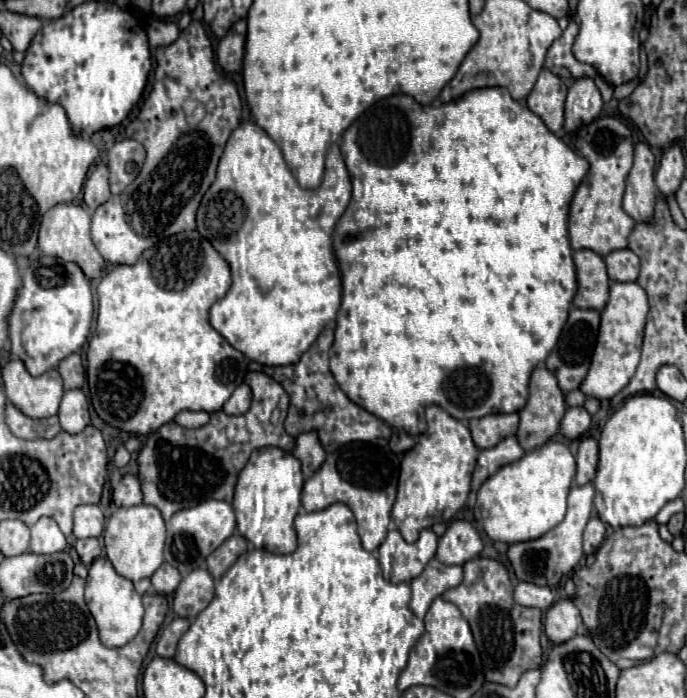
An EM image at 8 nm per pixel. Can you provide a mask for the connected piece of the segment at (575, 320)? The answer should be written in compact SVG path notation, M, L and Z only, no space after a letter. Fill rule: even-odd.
M571 308L569 320L561 332L559 344L555 346L551 356L547 356L547 360L545 360L545 366L557 376L563 392L571 392L571 390L579 388L583 378L587 376L587 370L591 366L591 356L593 356L593 350L597 344L597 332L599 332L599 312L597 310Z

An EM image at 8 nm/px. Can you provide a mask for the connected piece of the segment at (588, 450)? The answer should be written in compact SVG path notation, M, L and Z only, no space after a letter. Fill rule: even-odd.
M583 438L577 452L577 476L575 484L587 484L593 482L595 470L599 462L599 444L595 438Z

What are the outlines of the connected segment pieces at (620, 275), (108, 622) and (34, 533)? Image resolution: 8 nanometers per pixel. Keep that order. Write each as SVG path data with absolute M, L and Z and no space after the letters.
M615 250L605 258L607 274L613 282L635 282L639 276L639 258L629 250Z
M97 558L89 566L89 576L87 576L87 584L85 584L85 602L91 610L91 616L97 622L101 642L107 644L109 648L125 646L127 642L131 642L137 636L137 632L141 628L141 620L143 620L141 594L137 594L131 580L127 580L115 572L113 564L107 558Z
M43 516L37 520L37 524L31 526L31 552L35 554L55 554L67 548L67 540L55 520Z

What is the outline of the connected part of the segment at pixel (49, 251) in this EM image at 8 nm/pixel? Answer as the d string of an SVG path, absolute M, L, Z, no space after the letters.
M57 204L55 208L43 214L39 228L39 250L47 256L59 256L67 262L79 264L87 278L101 278L103 270L107 268L107 262L91 242L89 222L91 222L91 212L87 208L75 204Z

